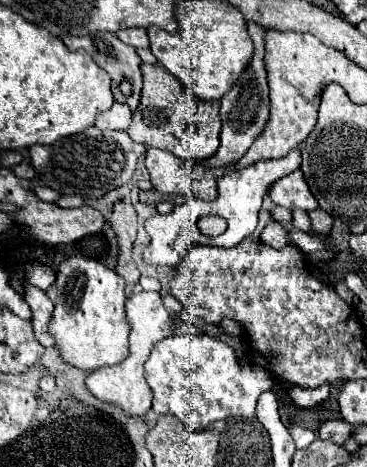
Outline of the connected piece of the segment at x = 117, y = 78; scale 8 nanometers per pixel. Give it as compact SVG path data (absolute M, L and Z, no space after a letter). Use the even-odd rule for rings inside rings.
M100 32L100 34L88 34L88 36L64 36L62 38L64 44L70 48L70 50L86 50L94 62L106 70L110 74L110 80L112 80L112 94L114 94L114 100L120 102L120 104L128 104L132 110L136 110L138 102L140 102L140 90L142 90L142 74L140 74L140 64L142 60L138 58L136 50L124 42L120 42L114 34L110 32Z

